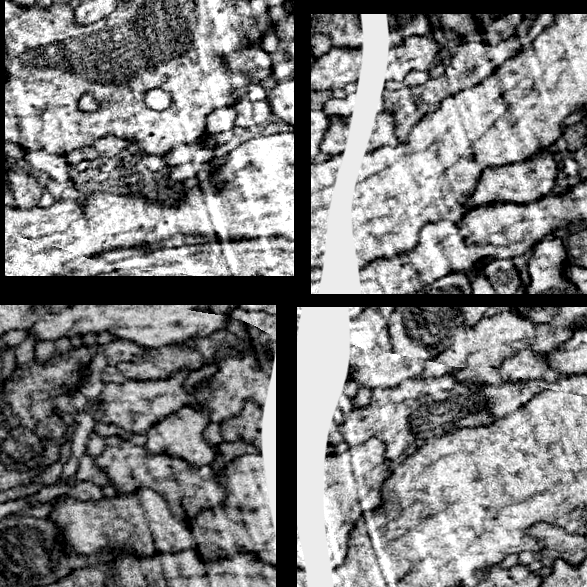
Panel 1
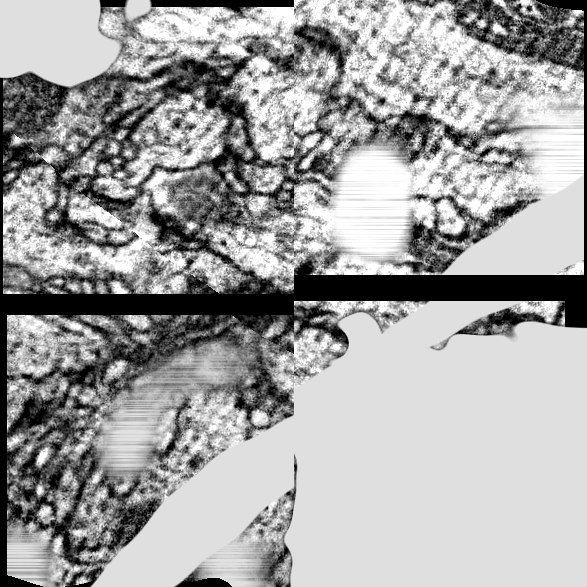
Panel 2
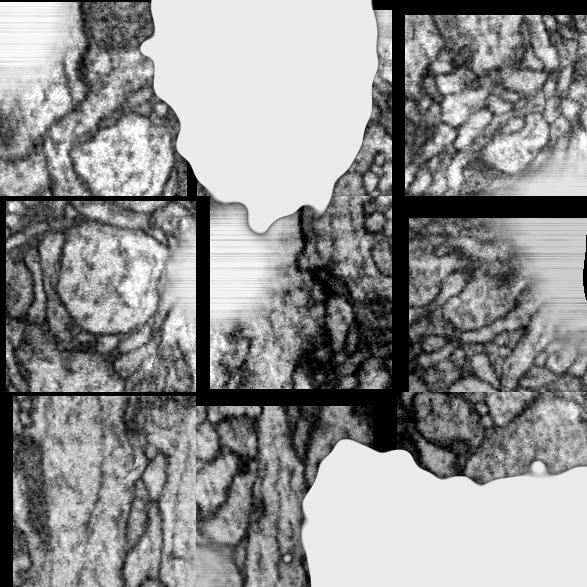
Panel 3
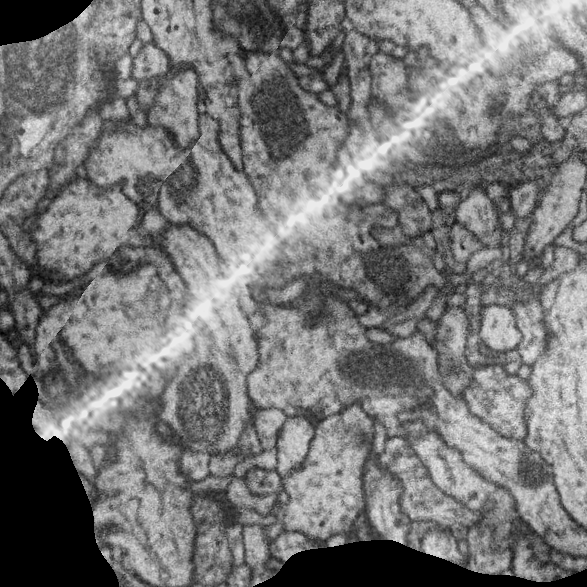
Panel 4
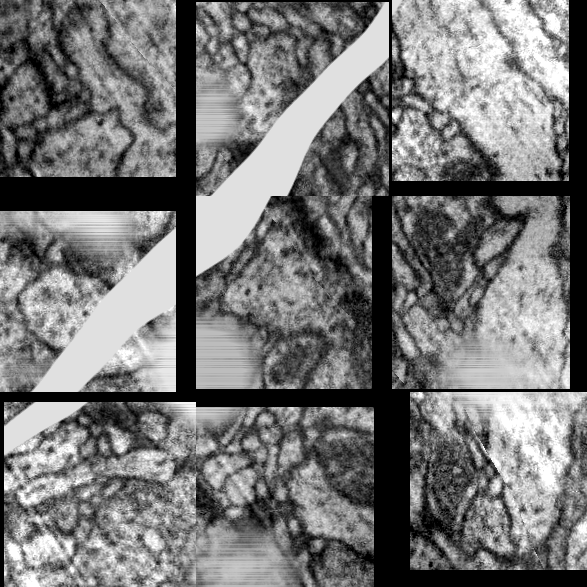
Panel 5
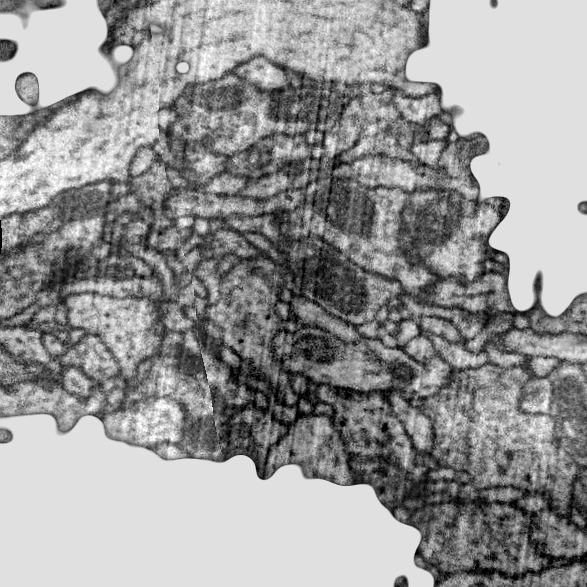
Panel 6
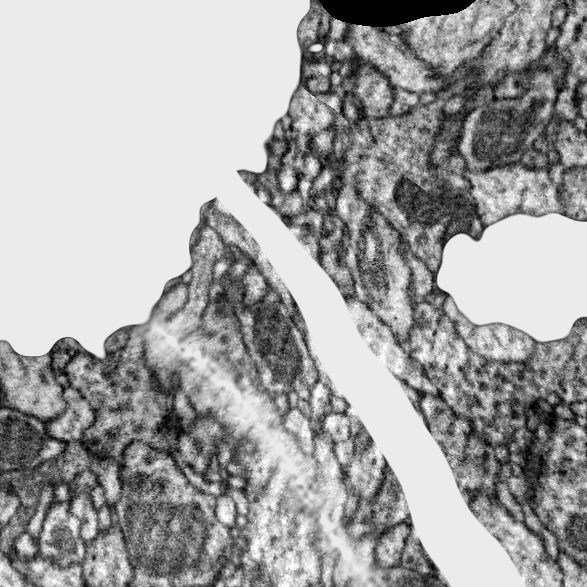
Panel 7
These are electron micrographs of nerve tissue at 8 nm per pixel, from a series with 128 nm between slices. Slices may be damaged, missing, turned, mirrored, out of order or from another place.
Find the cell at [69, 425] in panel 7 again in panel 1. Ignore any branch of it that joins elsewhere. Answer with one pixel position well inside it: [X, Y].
[288, 100]

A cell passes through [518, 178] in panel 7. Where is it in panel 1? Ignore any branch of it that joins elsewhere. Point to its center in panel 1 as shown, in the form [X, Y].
[128, 467]

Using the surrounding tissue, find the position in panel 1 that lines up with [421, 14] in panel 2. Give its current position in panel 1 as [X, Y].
[526, 533]

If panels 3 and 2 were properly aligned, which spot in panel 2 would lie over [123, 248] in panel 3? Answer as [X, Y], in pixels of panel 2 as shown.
[270, 120]

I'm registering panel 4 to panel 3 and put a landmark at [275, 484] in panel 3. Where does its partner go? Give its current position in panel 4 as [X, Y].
[360, 452]

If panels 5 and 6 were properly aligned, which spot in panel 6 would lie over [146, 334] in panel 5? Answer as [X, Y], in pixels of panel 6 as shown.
[289, 433]

